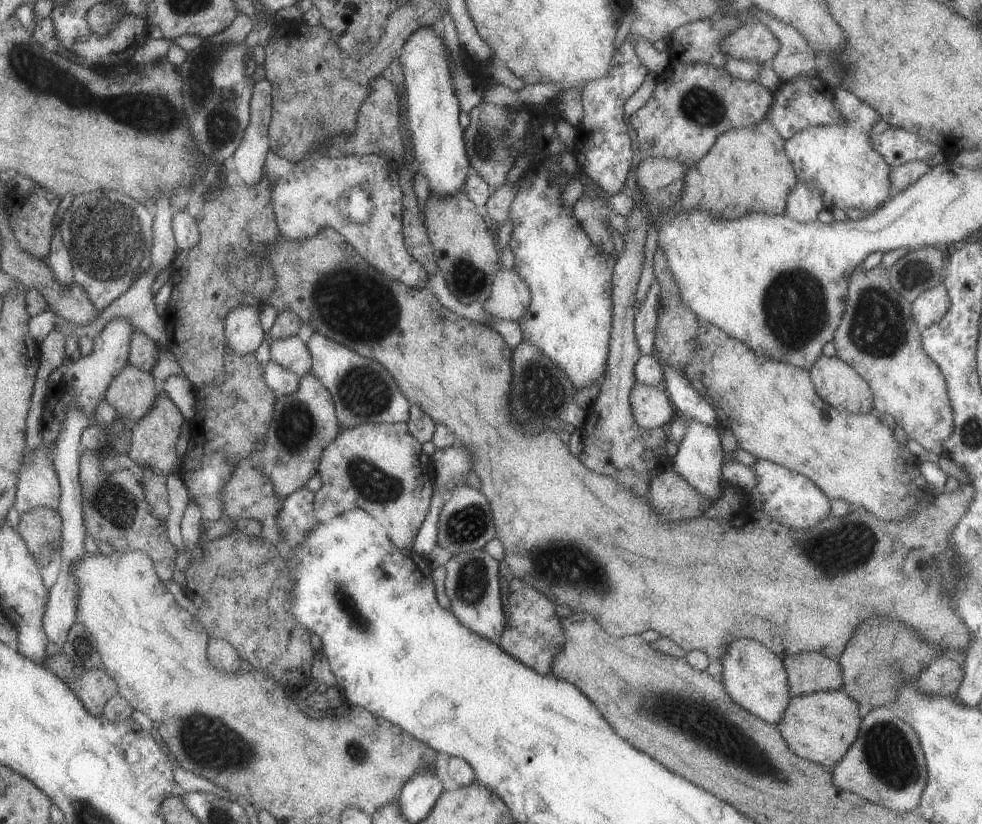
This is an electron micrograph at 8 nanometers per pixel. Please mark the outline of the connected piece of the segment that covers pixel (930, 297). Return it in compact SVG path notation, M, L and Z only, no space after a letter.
M941 283L938 286L933 286L921 292L910 303L910 312L913 321L920 331L941 320L948 309L949 298Z

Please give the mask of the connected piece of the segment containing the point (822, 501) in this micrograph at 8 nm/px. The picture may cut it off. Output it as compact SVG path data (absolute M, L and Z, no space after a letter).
M760 459L755 460L755 464L750 468L757 478L757 484L746 497L751 501L757 500L761 504L760 510L767 516L771 516L773 520L777 520L779 524L787 528L802 530L816 526L817 522L830 516L828 497L805 476Z

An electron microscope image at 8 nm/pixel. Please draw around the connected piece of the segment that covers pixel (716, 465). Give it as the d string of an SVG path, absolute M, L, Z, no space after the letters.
M683 412L678 417L686 423L685 434L678 444L677 453L673 456L672 470L677 472L691 488L697 490L707 500L717 500L722 496L721 490L721 466L727 459L722 452L720 439L715 427L706 426L696 422L691 416L685 416Z

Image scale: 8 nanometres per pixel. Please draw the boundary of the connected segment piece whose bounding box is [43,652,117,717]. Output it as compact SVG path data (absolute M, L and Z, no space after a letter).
M62 652L47 657L43 666L77 696L77 700L91 716L100 717L105 702L117 695L115 682L103 668L85 670L73 664L69 656Z

